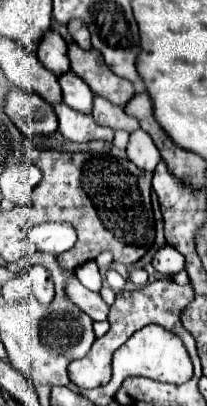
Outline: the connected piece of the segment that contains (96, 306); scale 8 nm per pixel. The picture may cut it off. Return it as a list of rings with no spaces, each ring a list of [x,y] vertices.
[[[76,276],[66,282],[66,296],[68,296],[70,302],[74,302],[82,312],[86,312],[92,320],[106,320],[106,318],[108,318],[108,310],[110,310],[110,308],[108,308],[106,302],[100,298],[100,294],[84,288]]]

